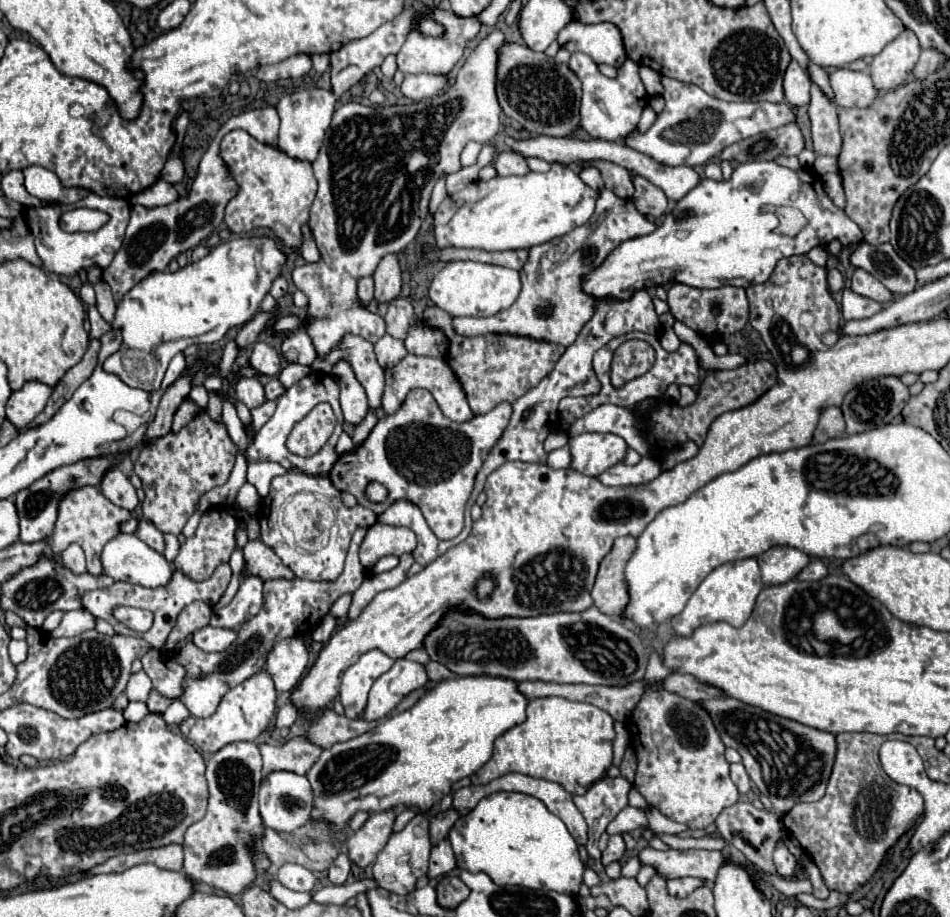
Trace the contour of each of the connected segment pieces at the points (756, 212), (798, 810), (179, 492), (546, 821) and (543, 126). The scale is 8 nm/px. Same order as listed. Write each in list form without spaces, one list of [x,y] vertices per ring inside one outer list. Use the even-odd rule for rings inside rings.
[[[752,161],[752,163],[740,163],[732,177],[728,181],[714,181],[714,179],[702,179],[690,193],[686,193],[676,207],[666,215],[664,223],[650,235],[628,239],[620,243],[608,257],[606,261],[592,269],[588,275],[582,277],[582,291],[594,297],[596,301],[604,299],[616,299],[616,301],[628,301],[632,295],[640,289],[652,289],[652,287],[662,287],[668,283],[684,283],[696,289],[716,289],[724,285],[734,285],[734,287],[750,287],[756,283],[764,283],[770,279],[776,263],[784,257],[792,255],[806,255],[810,249],[828,245],[834,239],[838,239],[844,247],[848,245],[858,245],[862,243],[862,231],[860,227],[844,213],[844,209],[836,207],[832,199],[826,195],[822,183],[818,185],[818,193],[812,185],[816,181],[816,175],[812,177],[810,171],[800,167],[798,171],[792,171],[788,167],[778,165],[776,161]],[[766,205],[790,205],[800,209],[806,217],[808,223],[800,229],[798,235],[786,237],[786,235],[776,235],[774,227],[778,225],[778,219],[764,211]],[[772,215],[772,223],[766,223],[766,217]]]
[[[838,733],[836,761],[826,795],[816,803],[796,803],[782,817],[784,827],[812,857],[830,891],[852,893],[866,885],[888,849],[924,813],[922,795],[916,789],[890,781],[882,771],[878,749],[886,739],[874,733]]]
[[[200,413],[178,433],[168,433],[150,447],[144,447],[134,461],[134,473],[142,479],[142,489],[146,493],[142,501],[144,519],[154,521],[162,533],[180,535],[194,513],[198,497],[228,481],[238,453],[234,449],[238,447],[230,441],[224,423],[212,421],[208,413]]]
[[[492,793],[456,821],[448,839],[460,869],[472,873],[484,871],[496,885],[550,889],[572,897],[578,895],[582,885],[584,865],[576,841],[566,825],[536,797],[524,793]]]
[[[504,43],[500,47],[496,95],[504,115],[518,121],[530,135],[566,137],[578,127],[578,105],[582,95],[578,77],[568,65],[558,65],[552,57],[536,53],[526,45]]]

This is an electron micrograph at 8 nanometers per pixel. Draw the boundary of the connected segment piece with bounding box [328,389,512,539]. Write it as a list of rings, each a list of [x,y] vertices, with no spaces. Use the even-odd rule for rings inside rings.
[[[412,389],[396,413],[382,417],[360,447],[338,459],[328,477],[340,491],[352,493],[360,505],[376,513],[384,513],[394,501],[408,499],[422,509],[428,527],[438,539],[452,539],[464,529],[464,507],[472,493],[474,477],[504,433],[510,415],[512,405],[500,403],[486,415],[454,423],[442,415],[430,391]],[[370,481],[378,481],[388,489],[384,503],[374,503],[366,497],[364,491]]]

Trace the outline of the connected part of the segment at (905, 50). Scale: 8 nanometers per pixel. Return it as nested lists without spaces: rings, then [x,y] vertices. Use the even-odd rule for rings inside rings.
[[[904,29],[886,49],[874,57],[870,75],[878,91],[890,91],[904,85],[922,53],[920,41],[914,31]]]

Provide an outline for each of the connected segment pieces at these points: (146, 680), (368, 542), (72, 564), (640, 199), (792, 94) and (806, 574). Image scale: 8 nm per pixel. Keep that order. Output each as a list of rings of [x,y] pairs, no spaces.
[[[144,671],[134,673],[126,685],[126,695],[130,701],[146,701],[150,691],[152,691],[152,681]]]
[[[372,525],[360,545],[360,561],[370,571],[384,555],[404,555],[416,549],[416,537],[410,529],[392,525]]]
[[[78,543],[68,545],[68,547],[62,551],[60,559],[62,559],[62,563],[64,563],[70,571],[74,571],[74,573],[84,573],[84,571],[86,571],[84,551],[82,551],[82,547],[80,547]]]
[[[634,177],[634,187],[636,187],[636,193],[634,193],[634,205],[640,213],[644,215],[652,215],[652,217],[662,217],[668,209],[668,199],[666,195],[662,193],[662,189],[658,189],[656,185],[652,185],[650,181],[646,181],[644,177]]]
[[[790,61],[786,75],[784,75],[784,95],[790,105],[808,105],[810,103],[810,87],[812,81],[798,65],[798,61]]]
[[[810,559],[808,567],[800,571],[798,579],[800,579],[800,581],[818,581],[818,579],[822,579],[822,577],[826,577],[826,575],[828,575],[826,565],[824,565],[820,559]]]

